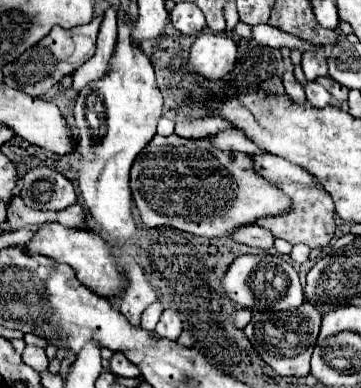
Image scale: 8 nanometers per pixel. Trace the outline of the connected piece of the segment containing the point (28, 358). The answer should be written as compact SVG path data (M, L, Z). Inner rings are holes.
M25 346L23 362L37 372L45 372L49 366L49 360L45 356L45 348L39 348L39 346Z

